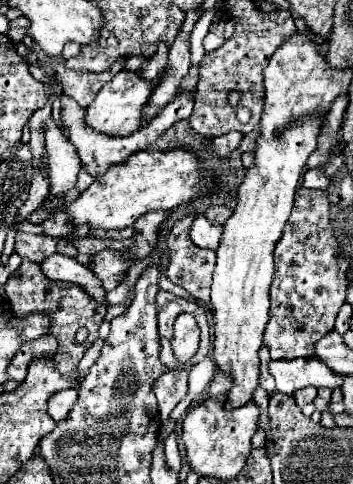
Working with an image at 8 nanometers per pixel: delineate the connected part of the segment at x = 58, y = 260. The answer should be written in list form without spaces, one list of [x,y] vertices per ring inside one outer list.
[[[52,254],[40,262],[40,270],[48,280],[62,280],[62,282],[72,282],[88,290],[90,296],[94,296],[98,302],[106,304],[106,292],[100,288],[100,280],[80,262],[74,258],[68,258],[64,254]]]

